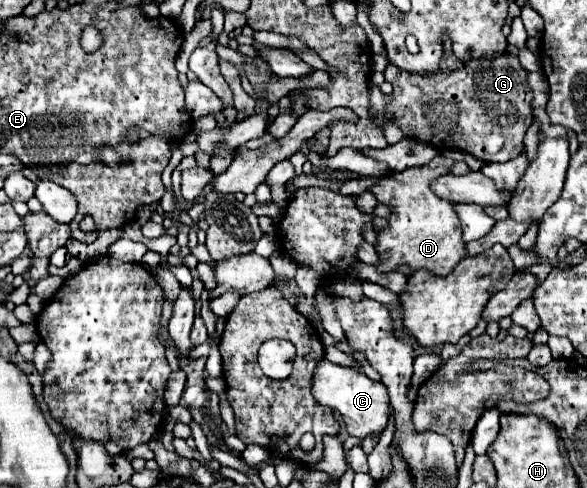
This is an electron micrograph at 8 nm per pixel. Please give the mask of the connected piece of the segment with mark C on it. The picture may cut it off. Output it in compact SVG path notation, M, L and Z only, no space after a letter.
M322 359L312 377L312 395L320 405L326 405L338 411L344 417L348 433L358 439L364 439L370 433L382 431L388 423L390 409L388 409L388 393L384 385L368 379L362 371L354 367L336 365L328 359Z

